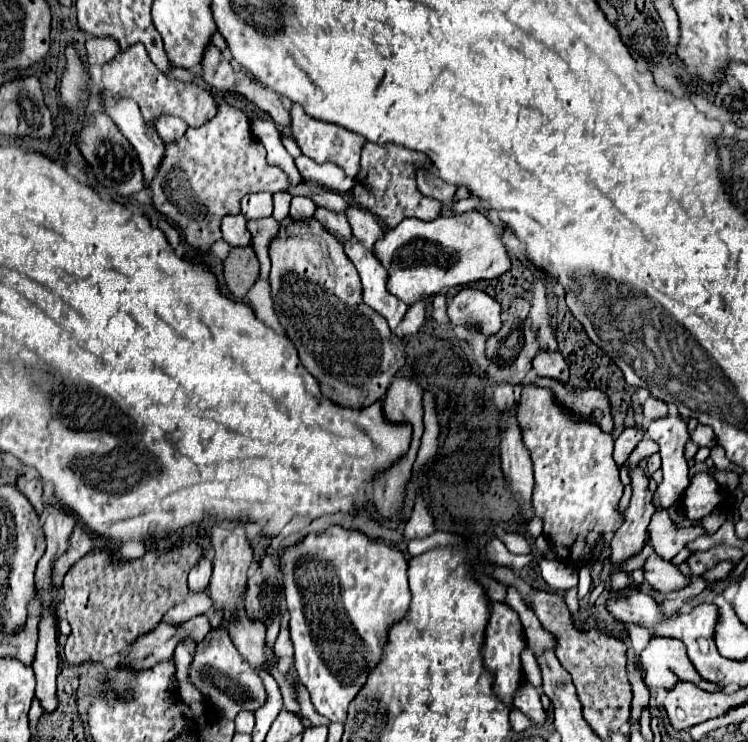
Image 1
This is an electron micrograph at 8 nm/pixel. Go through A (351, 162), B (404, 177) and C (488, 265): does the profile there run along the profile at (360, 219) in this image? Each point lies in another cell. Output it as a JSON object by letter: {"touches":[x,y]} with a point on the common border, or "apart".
{"A":"apart","B":{"touches":[369,212]},"C":{"touches":[378,240]}}

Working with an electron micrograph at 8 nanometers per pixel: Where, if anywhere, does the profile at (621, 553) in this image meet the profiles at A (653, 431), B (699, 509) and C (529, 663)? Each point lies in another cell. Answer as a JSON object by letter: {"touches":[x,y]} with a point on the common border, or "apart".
{"A":{"touches":[653,503]},"B":"apart","C":"apart"}

